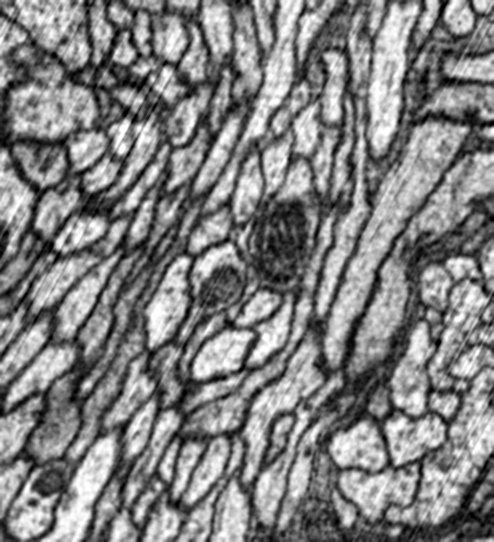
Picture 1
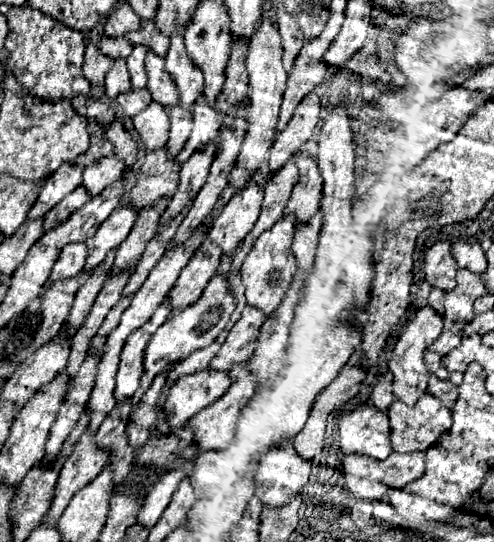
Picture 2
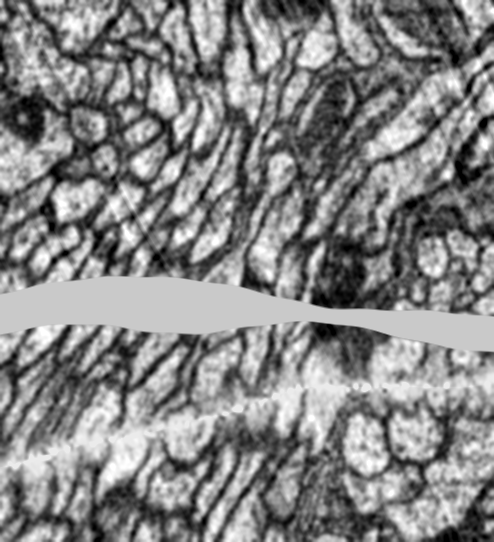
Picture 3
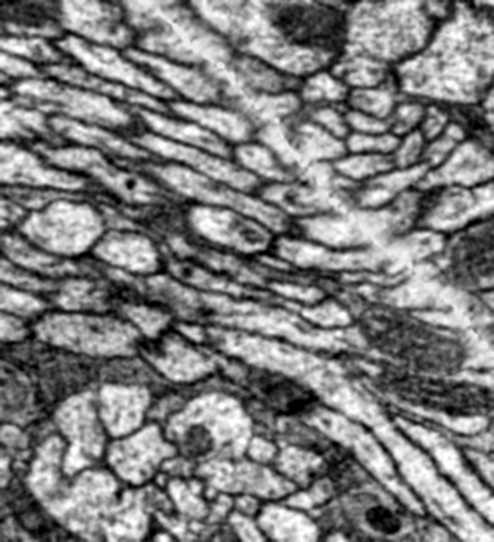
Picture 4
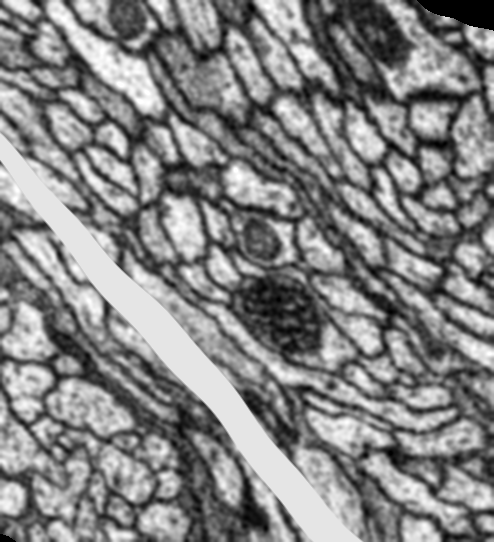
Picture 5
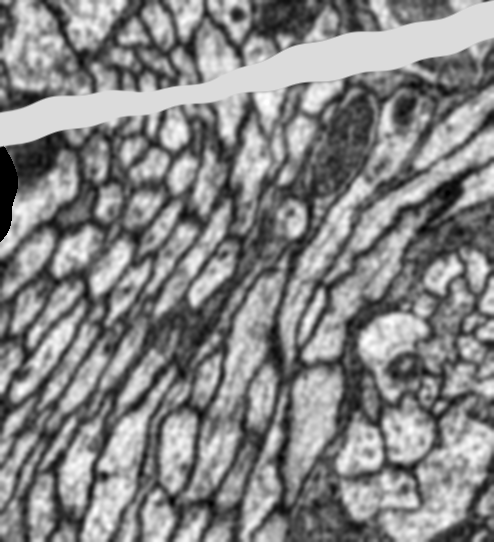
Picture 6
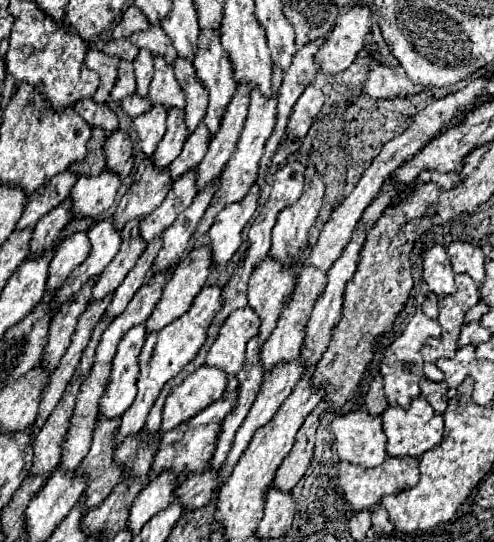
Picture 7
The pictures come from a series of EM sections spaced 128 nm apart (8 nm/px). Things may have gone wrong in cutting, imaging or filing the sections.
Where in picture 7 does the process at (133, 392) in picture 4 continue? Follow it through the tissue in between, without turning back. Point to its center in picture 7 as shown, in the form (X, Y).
(361, 436)

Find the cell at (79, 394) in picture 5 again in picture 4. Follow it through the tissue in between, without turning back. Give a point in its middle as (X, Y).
(210, 421)

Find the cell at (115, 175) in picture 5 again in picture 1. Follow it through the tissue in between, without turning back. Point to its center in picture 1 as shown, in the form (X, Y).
(192, 451)

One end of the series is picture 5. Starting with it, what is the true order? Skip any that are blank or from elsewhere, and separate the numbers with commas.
5, 1, 2, 7, 3, 6, 4

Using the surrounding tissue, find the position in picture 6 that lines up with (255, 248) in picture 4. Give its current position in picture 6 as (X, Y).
(220, 275)

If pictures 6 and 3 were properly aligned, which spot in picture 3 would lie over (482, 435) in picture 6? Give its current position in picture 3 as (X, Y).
(486, 436)

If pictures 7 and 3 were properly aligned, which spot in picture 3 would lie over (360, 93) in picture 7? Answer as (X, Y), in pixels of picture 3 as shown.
(353, 74)

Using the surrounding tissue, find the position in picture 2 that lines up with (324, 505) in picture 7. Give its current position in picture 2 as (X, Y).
(328, 496)

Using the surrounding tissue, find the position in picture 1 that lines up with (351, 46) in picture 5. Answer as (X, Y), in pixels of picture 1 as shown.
(16, 251)

